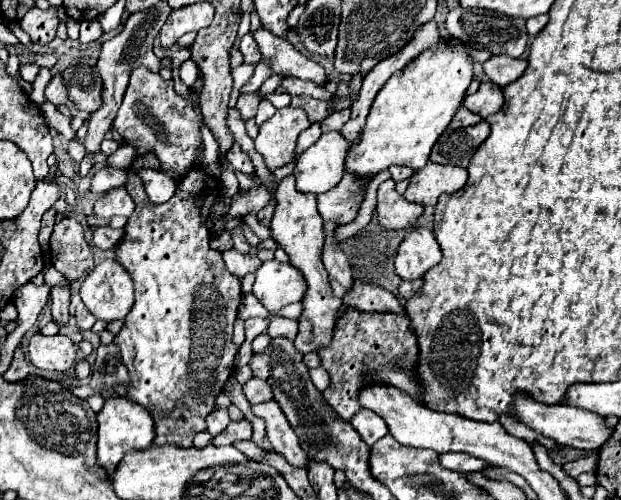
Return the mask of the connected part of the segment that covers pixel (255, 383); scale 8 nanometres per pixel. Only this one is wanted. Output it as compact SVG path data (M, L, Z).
M251 378L243 384L243 394L245 398L251 402L251 404L259 404L263 400L271 400L273 398L273 392L269 388L269 384L265 380L259 380L259 378Z

